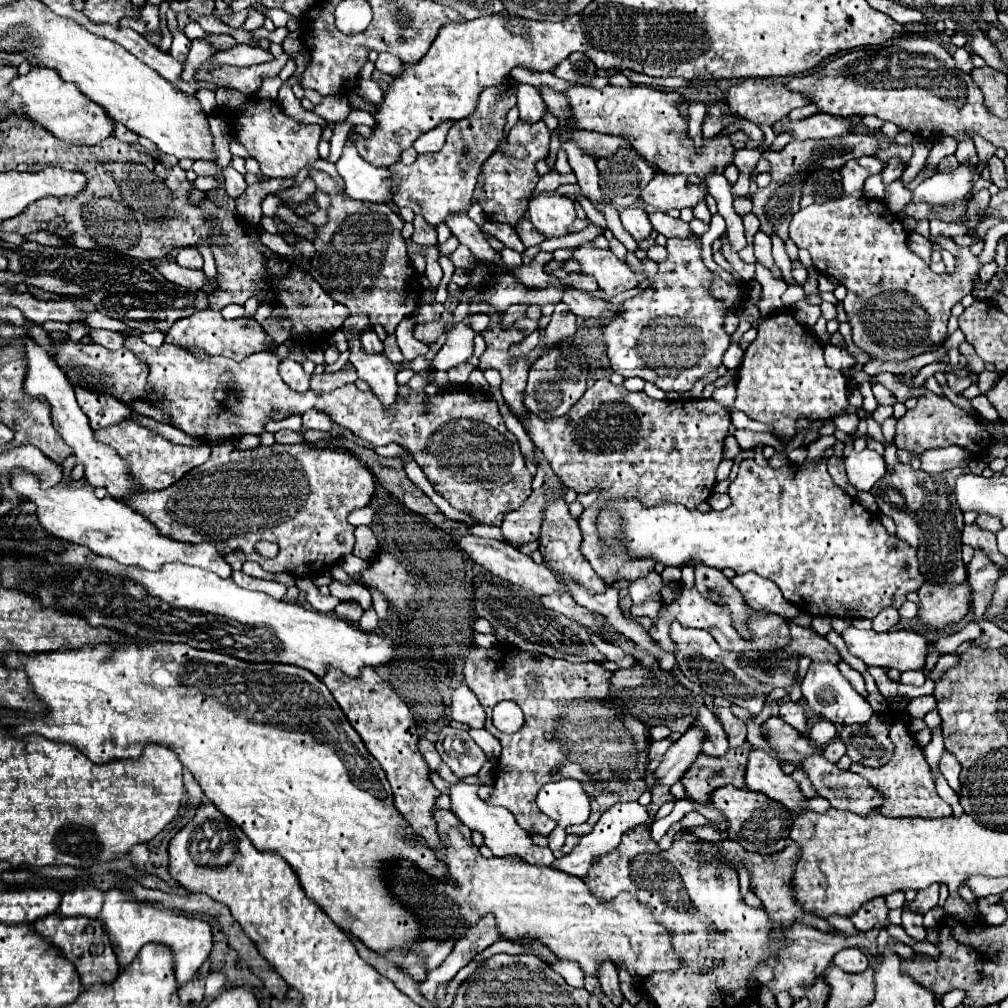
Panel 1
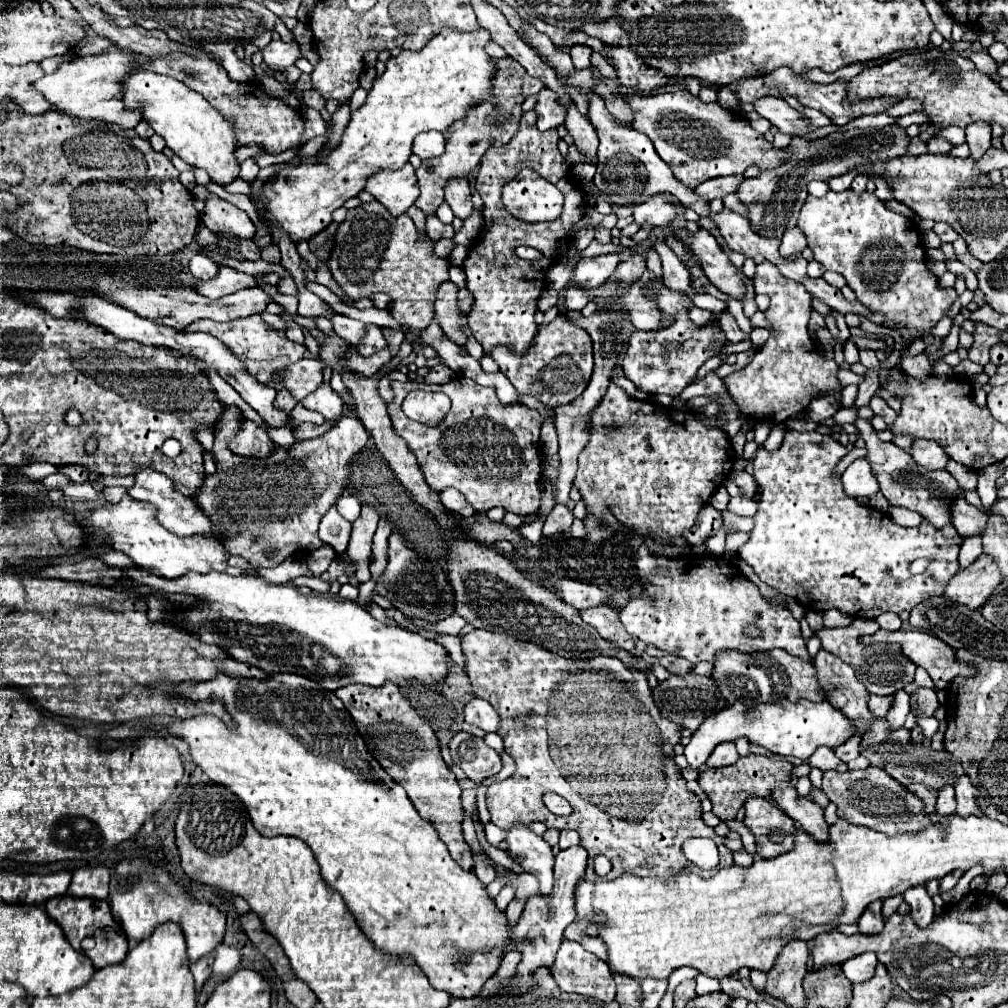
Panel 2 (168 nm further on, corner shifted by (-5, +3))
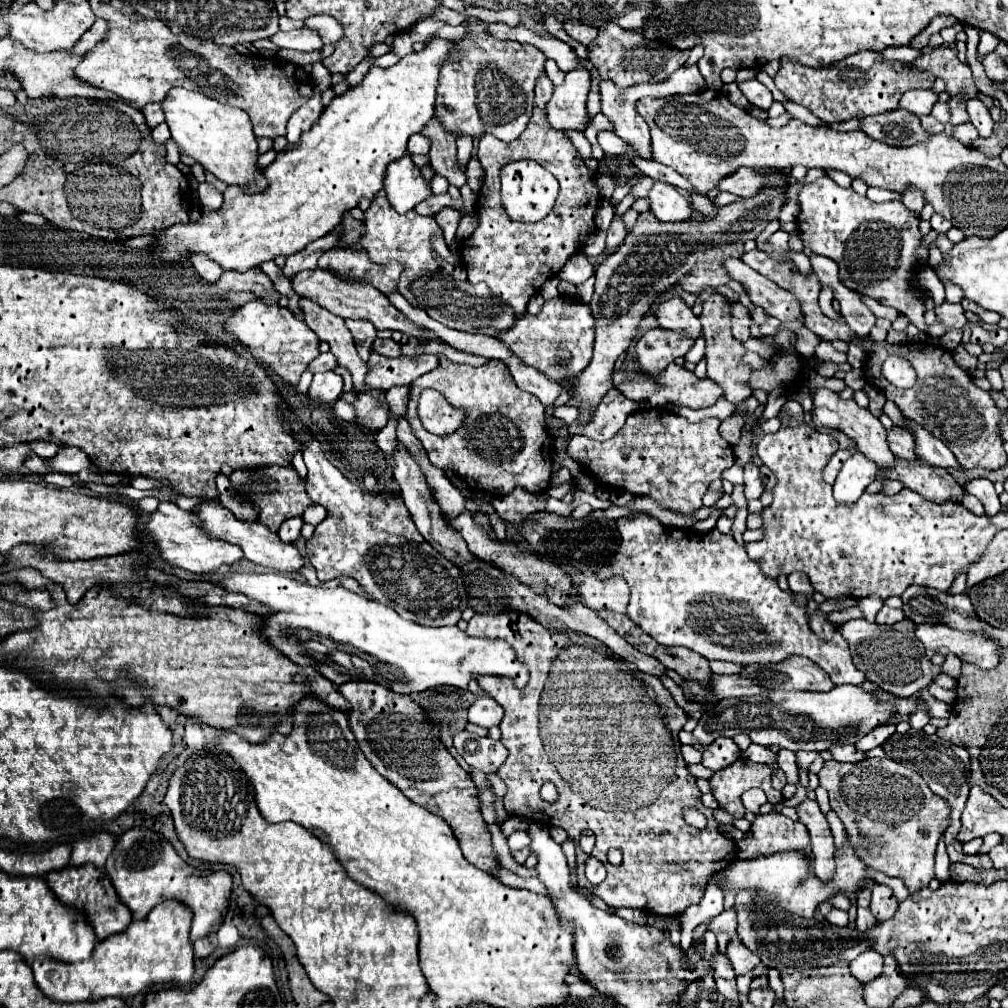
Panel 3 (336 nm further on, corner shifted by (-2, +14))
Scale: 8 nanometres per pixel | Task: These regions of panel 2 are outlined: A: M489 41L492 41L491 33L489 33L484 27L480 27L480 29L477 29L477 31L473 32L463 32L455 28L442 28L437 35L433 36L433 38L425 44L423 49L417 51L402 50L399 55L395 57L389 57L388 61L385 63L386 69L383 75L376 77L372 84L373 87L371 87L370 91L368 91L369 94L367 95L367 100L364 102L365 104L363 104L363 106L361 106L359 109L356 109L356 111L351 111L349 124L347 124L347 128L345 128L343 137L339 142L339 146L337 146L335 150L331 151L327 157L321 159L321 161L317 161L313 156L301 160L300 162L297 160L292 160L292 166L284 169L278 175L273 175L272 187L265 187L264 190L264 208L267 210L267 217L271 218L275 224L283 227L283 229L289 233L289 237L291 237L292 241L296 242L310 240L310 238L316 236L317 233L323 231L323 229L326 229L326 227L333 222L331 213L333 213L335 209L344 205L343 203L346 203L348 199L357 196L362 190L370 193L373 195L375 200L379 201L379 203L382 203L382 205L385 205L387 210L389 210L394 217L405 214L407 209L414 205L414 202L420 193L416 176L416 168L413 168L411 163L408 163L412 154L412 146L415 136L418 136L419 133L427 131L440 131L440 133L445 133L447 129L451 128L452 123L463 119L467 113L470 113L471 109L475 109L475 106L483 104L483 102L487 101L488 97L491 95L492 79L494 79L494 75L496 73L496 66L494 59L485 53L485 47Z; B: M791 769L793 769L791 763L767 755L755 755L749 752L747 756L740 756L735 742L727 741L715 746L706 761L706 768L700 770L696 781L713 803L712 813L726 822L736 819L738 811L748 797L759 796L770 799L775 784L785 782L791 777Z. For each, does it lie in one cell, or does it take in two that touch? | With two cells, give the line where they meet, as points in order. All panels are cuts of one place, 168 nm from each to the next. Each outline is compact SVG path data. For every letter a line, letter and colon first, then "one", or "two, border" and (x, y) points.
A: two, border (407, 163), (398, 169), (385, 167), (377, 170), (364, 182), (364, 189)
B: two, border (740, 756), (730, 765), (706, 767)

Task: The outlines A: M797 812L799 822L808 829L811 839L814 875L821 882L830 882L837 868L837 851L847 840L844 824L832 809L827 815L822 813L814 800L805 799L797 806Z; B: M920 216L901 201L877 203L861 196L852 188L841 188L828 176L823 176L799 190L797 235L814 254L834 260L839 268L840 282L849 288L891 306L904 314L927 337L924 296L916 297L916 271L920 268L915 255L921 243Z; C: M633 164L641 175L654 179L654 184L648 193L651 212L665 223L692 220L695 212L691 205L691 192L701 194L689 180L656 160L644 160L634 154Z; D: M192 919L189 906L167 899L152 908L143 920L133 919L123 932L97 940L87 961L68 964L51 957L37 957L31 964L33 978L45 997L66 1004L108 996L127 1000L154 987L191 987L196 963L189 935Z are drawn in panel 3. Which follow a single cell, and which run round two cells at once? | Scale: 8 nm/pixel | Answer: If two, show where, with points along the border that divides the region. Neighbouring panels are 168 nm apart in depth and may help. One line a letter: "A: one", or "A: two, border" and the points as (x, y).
A: two, border (825, 815), (831, 833), (837, 850)
B: one
C: two, border (654, 181), (665, 181), (688, 194)
D: one

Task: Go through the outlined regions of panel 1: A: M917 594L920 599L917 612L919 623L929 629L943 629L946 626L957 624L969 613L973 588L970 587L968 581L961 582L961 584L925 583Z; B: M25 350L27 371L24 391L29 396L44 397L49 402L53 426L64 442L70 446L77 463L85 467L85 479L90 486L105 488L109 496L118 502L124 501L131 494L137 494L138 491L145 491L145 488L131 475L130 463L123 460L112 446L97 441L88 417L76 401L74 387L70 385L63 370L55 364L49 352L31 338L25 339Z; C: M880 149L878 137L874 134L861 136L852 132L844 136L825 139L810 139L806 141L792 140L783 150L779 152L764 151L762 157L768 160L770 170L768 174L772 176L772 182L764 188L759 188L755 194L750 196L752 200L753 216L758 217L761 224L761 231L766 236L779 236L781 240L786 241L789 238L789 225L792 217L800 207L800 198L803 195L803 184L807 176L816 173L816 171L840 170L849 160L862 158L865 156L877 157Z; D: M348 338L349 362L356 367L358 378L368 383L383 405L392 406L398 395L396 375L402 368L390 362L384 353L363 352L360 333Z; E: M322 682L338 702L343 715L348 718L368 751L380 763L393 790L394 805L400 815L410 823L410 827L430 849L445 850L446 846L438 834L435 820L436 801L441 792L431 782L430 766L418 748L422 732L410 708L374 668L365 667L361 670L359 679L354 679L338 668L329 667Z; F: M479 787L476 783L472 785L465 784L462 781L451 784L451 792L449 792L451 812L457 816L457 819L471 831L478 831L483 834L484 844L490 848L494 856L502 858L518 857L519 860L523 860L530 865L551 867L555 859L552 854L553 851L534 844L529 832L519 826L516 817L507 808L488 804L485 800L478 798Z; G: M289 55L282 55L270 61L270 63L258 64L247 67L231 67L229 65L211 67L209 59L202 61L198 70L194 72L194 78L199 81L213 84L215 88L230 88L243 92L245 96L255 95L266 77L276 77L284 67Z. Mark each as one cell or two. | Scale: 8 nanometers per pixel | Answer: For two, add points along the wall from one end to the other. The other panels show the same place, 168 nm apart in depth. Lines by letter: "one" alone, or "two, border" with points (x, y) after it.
A: one
B: one
C: one
D: one
E: one
F: one
G: one

